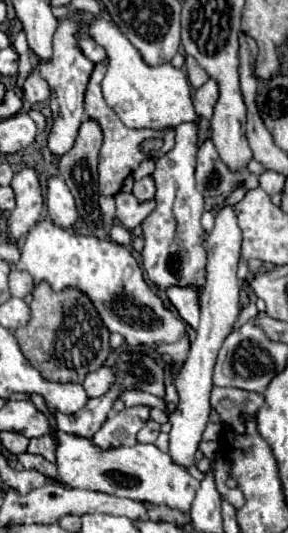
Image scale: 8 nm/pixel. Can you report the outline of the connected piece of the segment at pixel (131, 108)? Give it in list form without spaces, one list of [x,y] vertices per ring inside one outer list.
[[[93,17],[81,23],[81,31],[107,51],[109,65],[101,89],[107,105],[117,113],[125,127],[159,131],[167,127],[175,129],[181,123],[199,123],[199,115],[193,109],[191,85],[181,69],[175,69],[171,63],[161,63],[155,67],[147,65],[141,53],[107,17]]]

